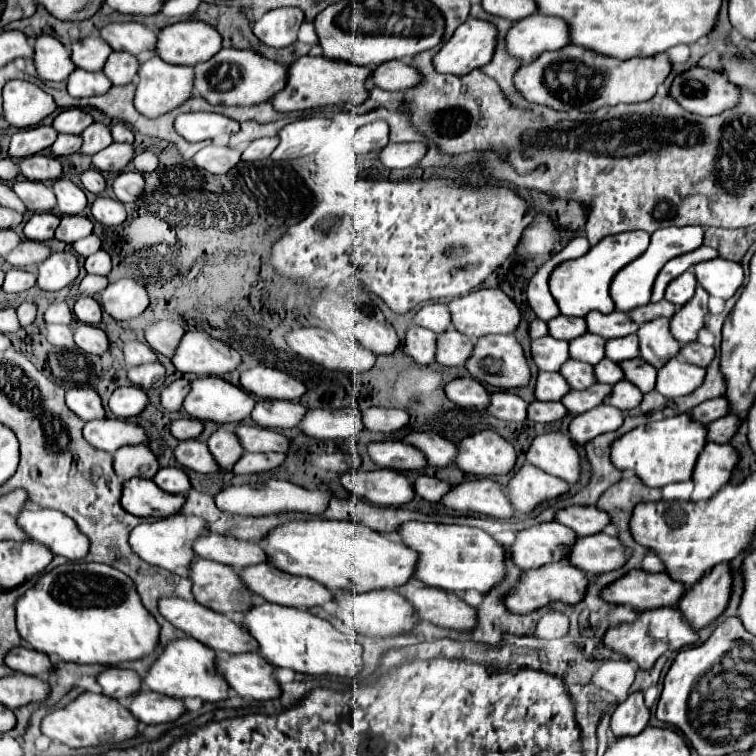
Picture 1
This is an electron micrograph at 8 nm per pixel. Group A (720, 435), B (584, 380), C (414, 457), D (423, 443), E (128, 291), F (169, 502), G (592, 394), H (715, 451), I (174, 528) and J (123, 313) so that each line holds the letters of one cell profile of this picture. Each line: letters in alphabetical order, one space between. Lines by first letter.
A
B
C
D
E J
F
G
H
I

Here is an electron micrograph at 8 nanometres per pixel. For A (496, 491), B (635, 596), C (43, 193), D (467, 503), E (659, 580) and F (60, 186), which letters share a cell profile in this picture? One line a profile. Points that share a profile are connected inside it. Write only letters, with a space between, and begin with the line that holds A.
A D
B E
C
F

